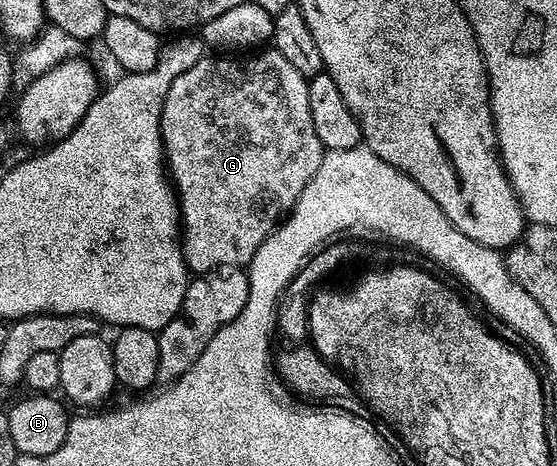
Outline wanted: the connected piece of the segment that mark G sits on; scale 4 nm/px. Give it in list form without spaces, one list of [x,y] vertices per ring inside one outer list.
[[[262,49],[245,57],[222,58],[226,59],[204,57],[196,61],[192,69],[184,69],[184,73],[176,75],[166,88],[162,106],[162,147],[166,151],[168,175],[174,184],[178,213],[182,217],[182,256],[186,259],[187,268],[194,273],[219,271],[221,267],[245,268],[249,265],[258,246],[279,226],[280,220],[293,207],[300,193],[304,193],[304,185],[308,185],[316,169],[320,169],[324,154],[320,137],[316,137],[316,129],[312,125],[312,112],[308,106],[308,79],[296,71],[288,58],[282,57],[275,49]]]

